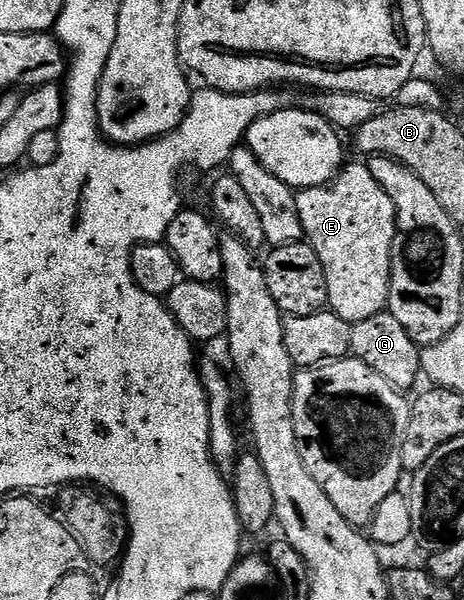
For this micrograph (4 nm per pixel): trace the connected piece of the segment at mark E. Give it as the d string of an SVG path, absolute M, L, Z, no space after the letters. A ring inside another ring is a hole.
M365 163L349 164L329 184L301 189L296 195L296 210L300 210L302 235L324 266L329 311L355 324L372 318L390 303L390 251L396 234L396 210Z

